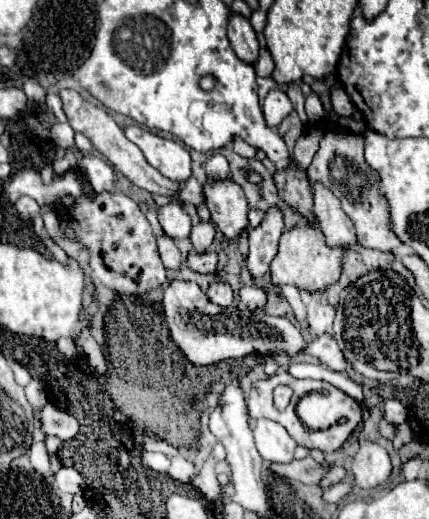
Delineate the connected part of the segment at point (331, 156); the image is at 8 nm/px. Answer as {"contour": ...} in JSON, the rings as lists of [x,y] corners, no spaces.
{"contour":[[[324,130],[322,140],[320,140],[320,148],[318,148],[306,174],[308,174],[310,184],[320,182],[326,188],[330,188],[336,198],[340,198],[342,210],[354,222],[358,242],[364,248],[376,248],[382,252],[392,252],[394,248],[398,248],[402,244],[394,236],[394,232],[390,232],[386,200],[382,200],[382,196],[378,196],[378,174],[374,170],[366,168],[364,136]]]}

